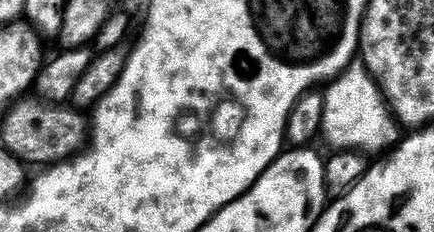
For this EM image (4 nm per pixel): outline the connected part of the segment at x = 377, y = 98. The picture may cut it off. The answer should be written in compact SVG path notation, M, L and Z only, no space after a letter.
M354 61L350 63L340 75L328 84L328 87L329 91L324 92L325 108L323 109L321 129L323 139L326 139L333 146L333 149L337 151L360 151L362 153L385 150L385 152L388 152L390 149L396 148L397 144L401 142L403 128L396 115L393 114L392 108L389 107L389 102L385 99L385 94L381 91L380 85L373 79L373 75L365 67L364 62Z

